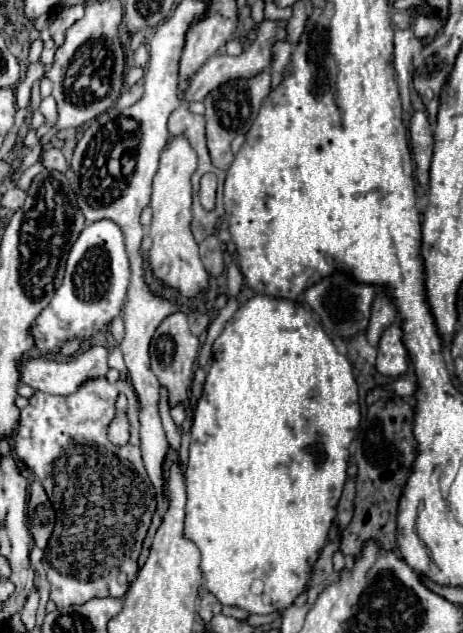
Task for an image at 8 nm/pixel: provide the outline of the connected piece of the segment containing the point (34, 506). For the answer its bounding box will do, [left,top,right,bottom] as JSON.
[28,481,54,549]

